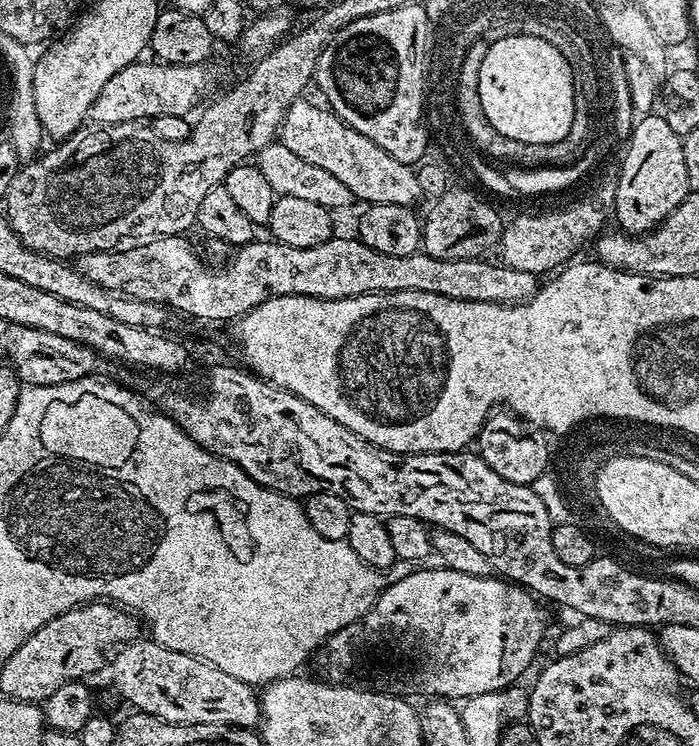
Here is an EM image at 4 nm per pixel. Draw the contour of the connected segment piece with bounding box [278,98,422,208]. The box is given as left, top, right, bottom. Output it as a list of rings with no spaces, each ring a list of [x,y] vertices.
[[[304,98],[295,100],[288,107],[280,126],[279,143],[284,144],[290,154],[298,154],[302,162],[310,162],[310,166],[319,166],[326,170],[326,174],[334,174],[334,178],[351,190],[357,201],[365,200],[365,205],[389,204],[412,208],[421,203],[413,165],[398,162],[398,158],[386,154],[378,142],[370,142],[370,138],[358,134],[358,130],[346,127],[327,107],[315,108],[306,101]]]

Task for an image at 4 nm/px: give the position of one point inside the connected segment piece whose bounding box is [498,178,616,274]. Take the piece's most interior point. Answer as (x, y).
(536, 244)

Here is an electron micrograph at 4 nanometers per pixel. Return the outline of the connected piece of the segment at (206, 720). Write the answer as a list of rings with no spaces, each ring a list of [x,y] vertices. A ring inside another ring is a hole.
[[[137,638],[116,654],[112,660],[112,684],[137,713],[144,712],[170,724],[226,724],[249,730],[259,725],[260,701],[257,693],[252,693],[253,685],[222,674],[222,670],[203,660],[164,648],[151,638]]]

